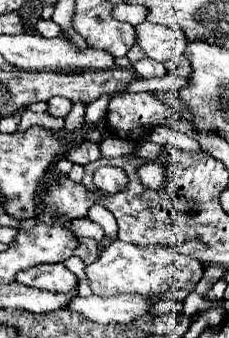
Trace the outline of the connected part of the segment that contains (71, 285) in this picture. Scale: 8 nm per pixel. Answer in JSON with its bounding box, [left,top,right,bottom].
[16,263,76,291]

